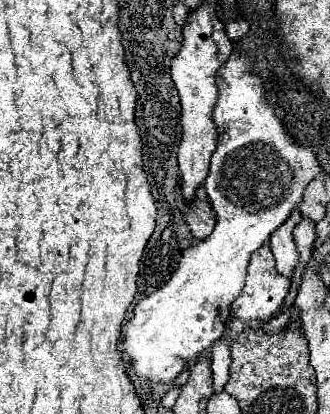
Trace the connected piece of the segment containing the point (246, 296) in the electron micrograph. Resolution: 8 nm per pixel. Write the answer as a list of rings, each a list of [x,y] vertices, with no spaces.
[[[265,244],[259,250],[255,250],[251,254],[251,262],[247,268],[247,280],[245,280],[245,288],[241,292],[241,296],[231,304],[231,318],[233,320],[241,320],[241,322],[249,322],[249,320],[269,320],[275,314],[279,314],[279,308],[287,296],[289,290],[289,282],[285,276],[281,276],[275,270],[275,258],[271,248]]]

